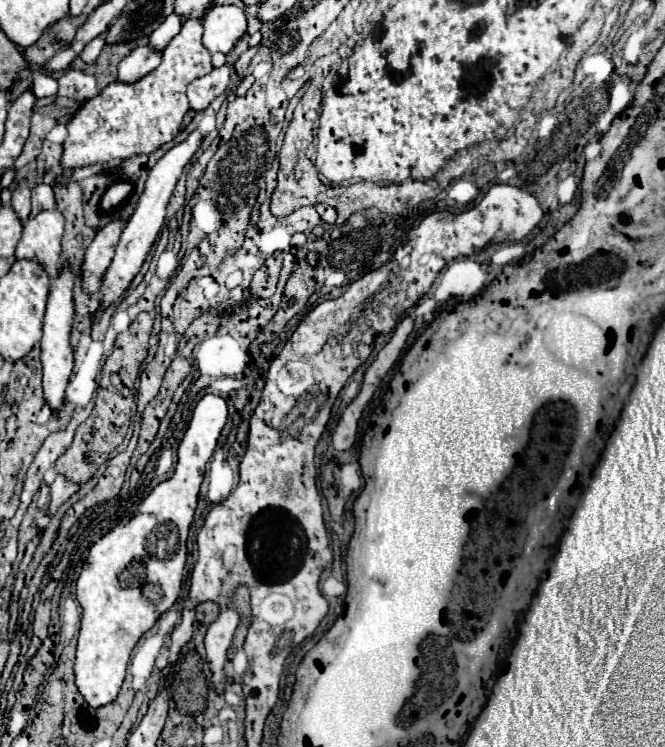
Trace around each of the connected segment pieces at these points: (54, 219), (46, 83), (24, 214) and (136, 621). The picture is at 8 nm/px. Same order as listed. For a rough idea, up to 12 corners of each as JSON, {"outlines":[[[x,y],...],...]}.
{"outlines":[[[44,210],[24,224],[16,258],[60,268],[64,216]],[[32,70],[34,96],[54,96],[58,82]],[[28,178],[16,182],[10,206],[22,222],[30,214]],[[206,394],[174,476],[90,548],[74,672],[92,708],[180,594],[226,418]]]}

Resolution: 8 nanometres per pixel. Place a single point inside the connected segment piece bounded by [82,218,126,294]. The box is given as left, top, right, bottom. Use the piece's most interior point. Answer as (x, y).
(99, 255)

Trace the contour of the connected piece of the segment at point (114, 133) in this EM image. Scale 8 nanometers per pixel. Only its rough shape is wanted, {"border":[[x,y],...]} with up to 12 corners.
{"border":[[188,16],[144,78],[112,82],[68,128],[62,166],[150,154],[212,72]]}

